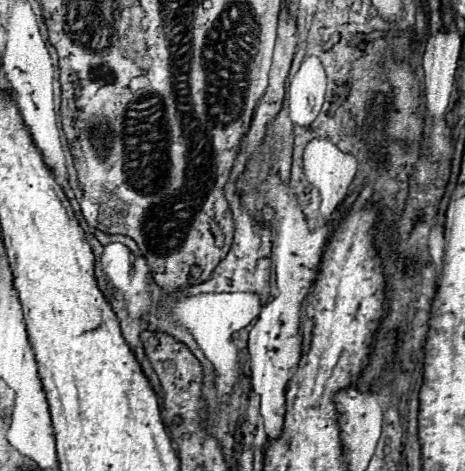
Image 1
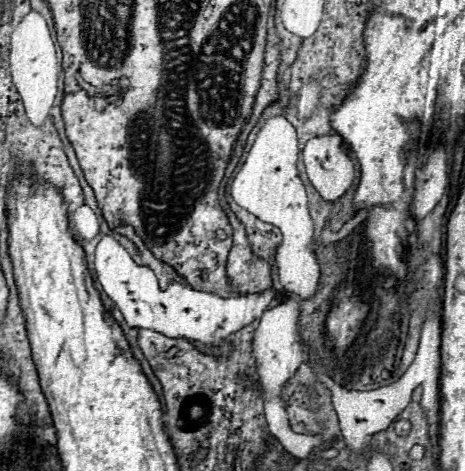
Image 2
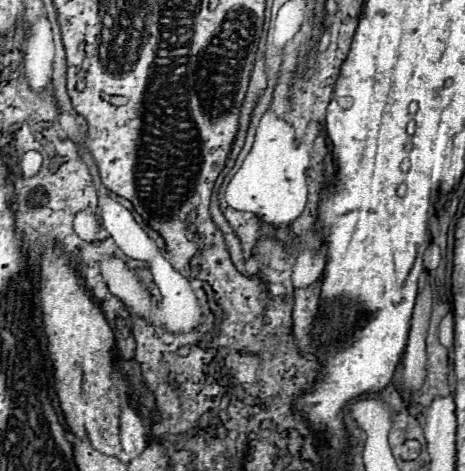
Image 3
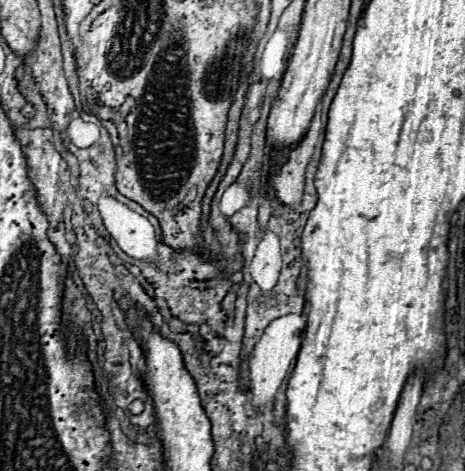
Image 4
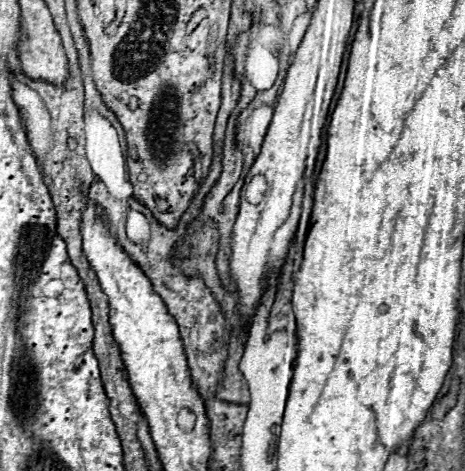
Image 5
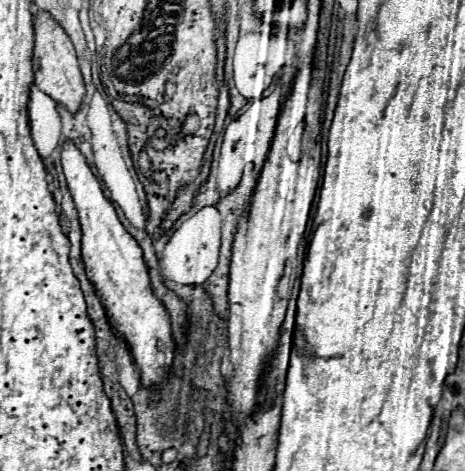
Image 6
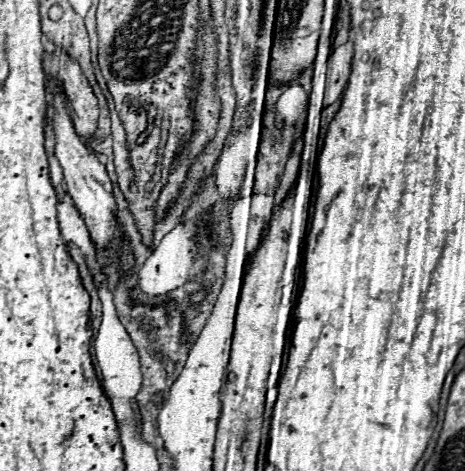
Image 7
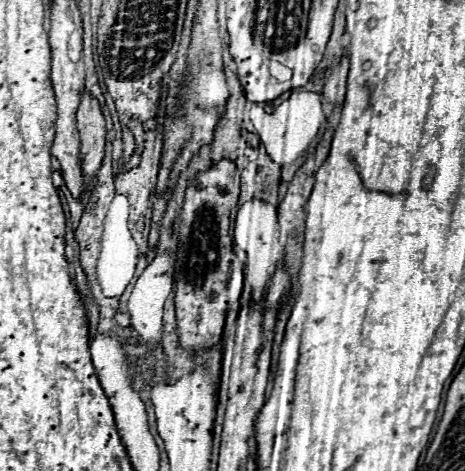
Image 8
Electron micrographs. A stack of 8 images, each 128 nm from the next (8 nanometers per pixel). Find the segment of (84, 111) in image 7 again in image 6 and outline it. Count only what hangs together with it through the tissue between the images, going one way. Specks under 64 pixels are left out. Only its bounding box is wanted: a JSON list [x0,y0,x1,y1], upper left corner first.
[32,12,86,114]

